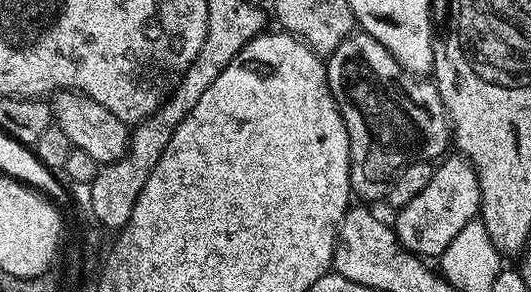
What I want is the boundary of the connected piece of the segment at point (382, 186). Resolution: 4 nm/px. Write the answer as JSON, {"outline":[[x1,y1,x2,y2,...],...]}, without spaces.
{"outline":[[364,32,350,34,339,44,339,48,335,48,333,54,328,55,325,71,329,77,333,99,347,128,349,188,356,197,358,194,362,198,358,198,362,203,373,204,369,202,377,202,380,198,382,201,389,193,389,183,404,166,410,166,413,162,440,159,446,153,444,150,450,149,449,114,445,111,436,82,404,70,399,60,395,60,395,56,391,56,391,52,387,52,387,48,379,44,379,40]]}

